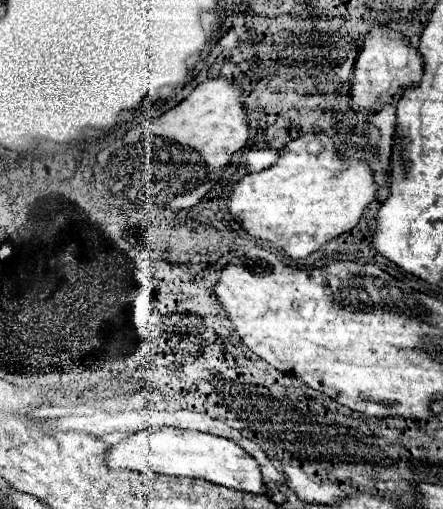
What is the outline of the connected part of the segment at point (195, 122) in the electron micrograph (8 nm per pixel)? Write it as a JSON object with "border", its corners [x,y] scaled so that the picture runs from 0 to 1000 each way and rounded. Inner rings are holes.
{"border":[[[460,157],[420,196],[379,220],[370,248],[361,248],[361,271],[388,271],[406,295],[433,295],[433,318],[460,318],[470,326],[470,377],[497,358],[524,303],[560,283],[560,236],[542,204],[542,185],[551,177],[528,157]],[[370,255],[397,255],[397,263],[370,263]]]}

